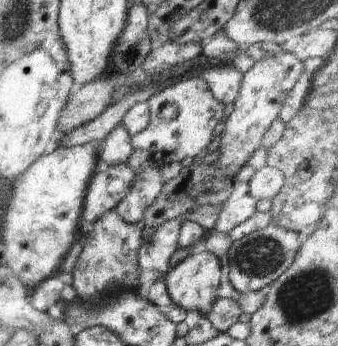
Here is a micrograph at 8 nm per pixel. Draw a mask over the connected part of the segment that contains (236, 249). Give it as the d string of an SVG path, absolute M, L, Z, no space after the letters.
M270 224L262 230L232 241L226 258L229 260L229 280L242 295L268 288L287 268L292 266L302 237L294 231Z

